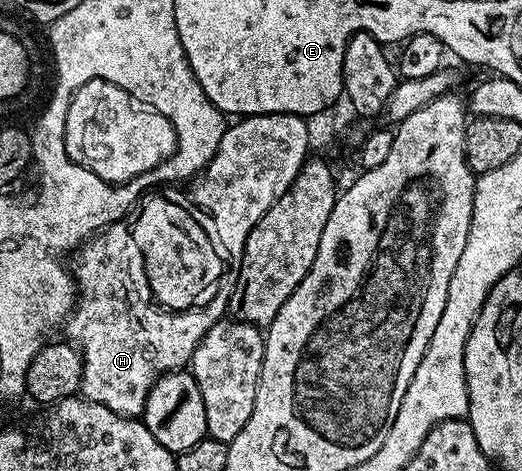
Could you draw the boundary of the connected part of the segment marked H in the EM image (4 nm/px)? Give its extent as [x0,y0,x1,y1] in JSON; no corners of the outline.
[62,113,310,418]

